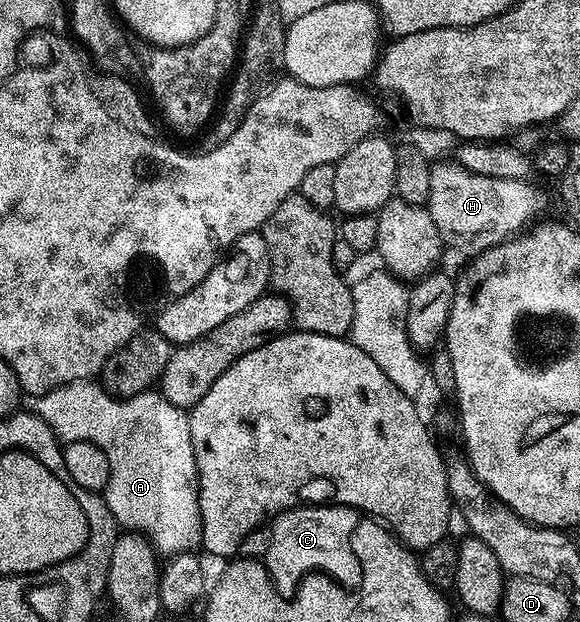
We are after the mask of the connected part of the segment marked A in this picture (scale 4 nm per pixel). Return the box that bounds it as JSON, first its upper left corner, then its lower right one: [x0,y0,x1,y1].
[24,379,201,558]

